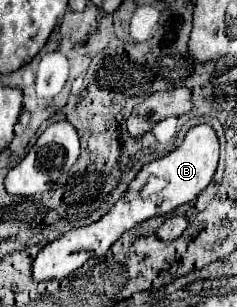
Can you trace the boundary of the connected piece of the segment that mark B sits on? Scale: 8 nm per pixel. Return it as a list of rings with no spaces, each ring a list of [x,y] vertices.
[[[200,124],[188,130],[184,142],[170,154],[166,154],[160,160],[154,160],[146,164],[138,176],[130,182],[126,194],[94,224],[86,228],[74,228],[66,232],[62,238],[46,244],[32,266],[32,276],[36,282],[50,280],[50,278],[64,278],[72,274],[78,266],[82,266],[88,258],[92,256],[102,256],[108,252],[108,248],[130,228],[136,224],[156,216],[156,214],[166,214],[172,212],[174,208],[194,200],[212,180],[216,166],[218,166],[218,154],[220,154],[220,144],[218,136],[212,126]]]

